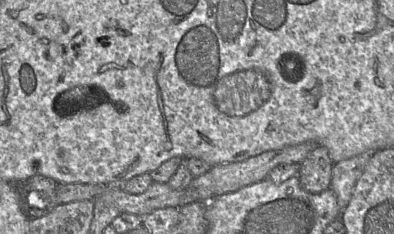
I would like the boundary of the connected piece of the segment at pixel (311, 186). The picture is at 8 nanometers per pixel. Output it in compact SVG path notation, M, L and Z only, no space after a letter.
M315 146L300 163L297 173L301 187L311 194L317 194L330 188L332 162L324 146Z

